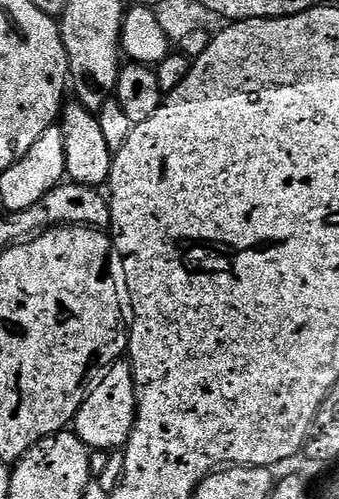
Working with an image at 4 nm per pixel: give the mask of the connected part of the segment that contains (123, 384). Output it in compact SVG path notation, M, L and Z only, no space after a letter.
M119 360L105 371L106 374L86 395L86 401L78 408L72 423L73 433L77 434L91 451L106 450L114 452L125 447L130 438L130 430L136 417L134 400L134 375L129 361Z

